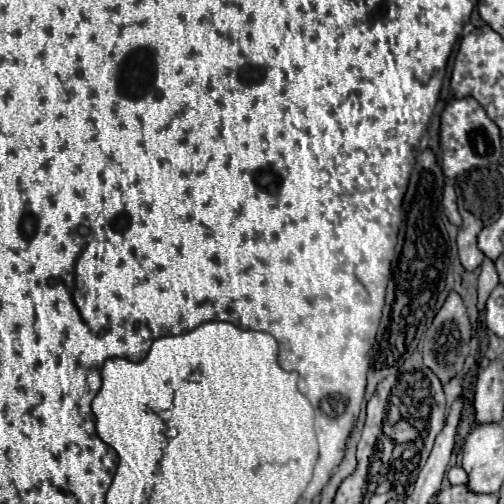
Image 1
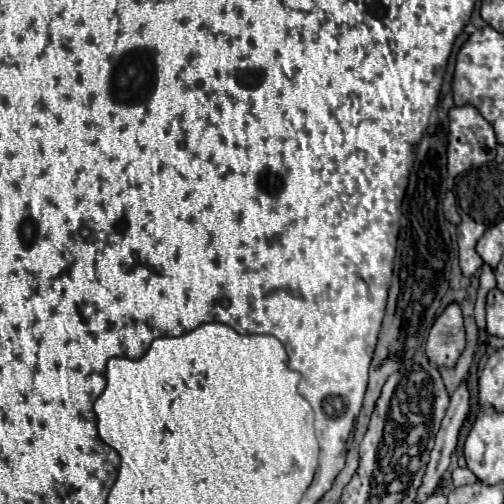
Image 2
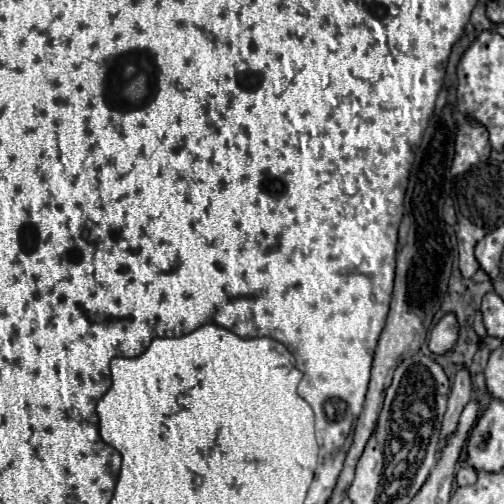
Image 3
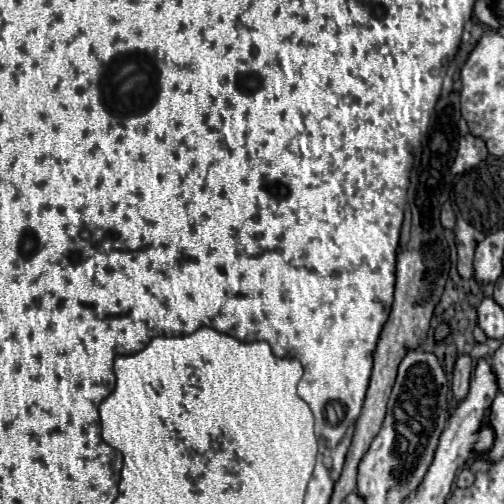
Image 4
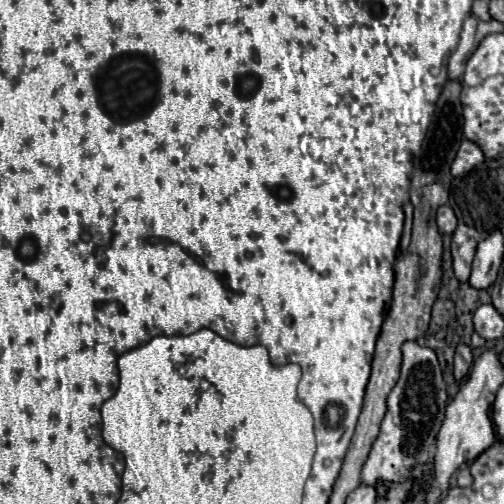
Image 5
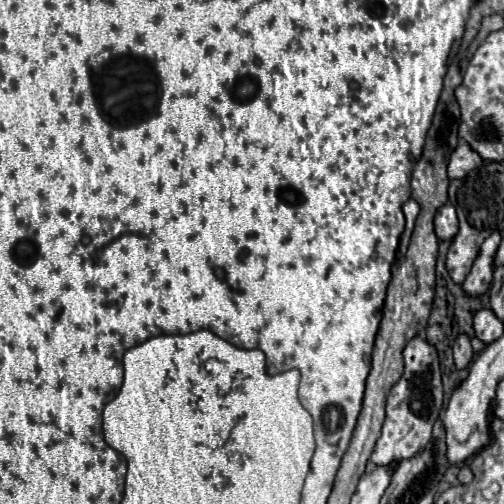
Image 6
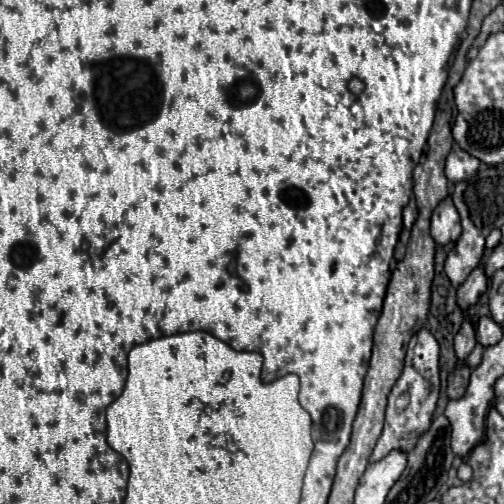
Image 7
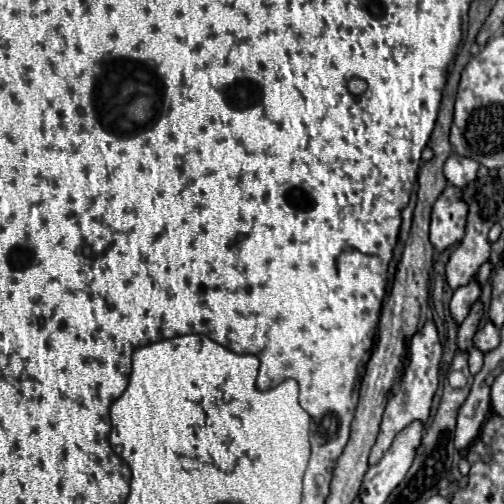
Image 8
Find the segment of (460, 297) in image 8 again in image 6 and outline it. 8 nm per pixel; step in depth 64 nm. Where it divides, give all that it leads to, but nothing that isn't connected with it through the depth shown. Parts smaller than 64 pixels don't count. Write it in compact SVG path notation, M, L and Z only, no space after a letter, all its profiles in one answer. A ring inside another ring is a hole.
M492 232L484 240L484 244L480 248L480 256L476 258L476 264L472 266L468 278L462 284L462 290L468 296L474 298L474 296L480 296L488 290L488 286L492 282L492 272L494 272L494 254L500 246L500 240L502 240L502 236L498 232Z

